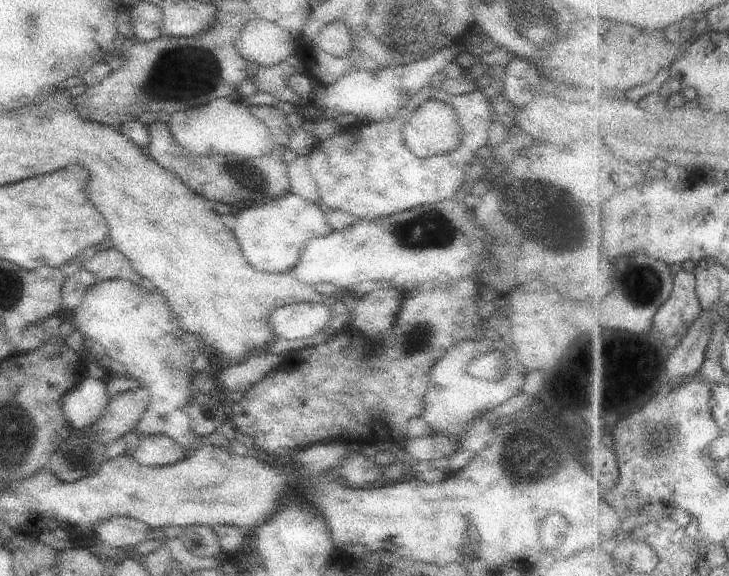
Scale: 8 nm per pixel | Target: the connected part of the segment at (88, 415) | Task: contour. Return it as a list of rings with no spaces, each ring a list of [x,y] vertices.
[[[87,377],[62,402],[62,411],[75,433],[93,426],[106,412],[111,399],[105,380]]]

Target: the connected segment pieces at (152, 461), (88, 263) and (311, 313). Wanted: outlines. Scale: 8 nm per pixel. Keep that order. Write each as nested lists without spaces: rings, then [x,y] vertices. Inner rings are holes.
[[[166,435],[144,436],[131,456],[136,462],[150,467],[172,465],[187,457],[182,448]]]
[[[115,248],[103,252],[100,250],[92,258],[82,262],[83,267],[96,276],[96,283],[114,279],[140,283],[142,280],[141,275],[134,269],[128,258]]]
[[[331,301],[314,304],[300,302],[278,308],[272,314],[272,328],[281,339],[309,339],[326,330],[332,322]]]

